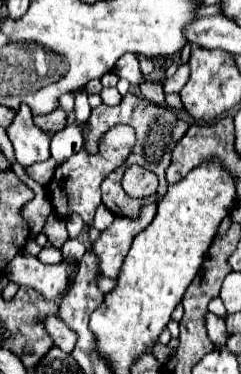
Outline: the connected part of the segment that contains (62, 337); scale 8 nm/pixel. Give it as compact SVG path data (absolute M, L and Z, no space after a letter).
M48 317L46 329L48 329L50 337L54 339L56 347L60 347L66 353L72 353L72 347L76 345L76 333L64 321L60 321L56 317Z

